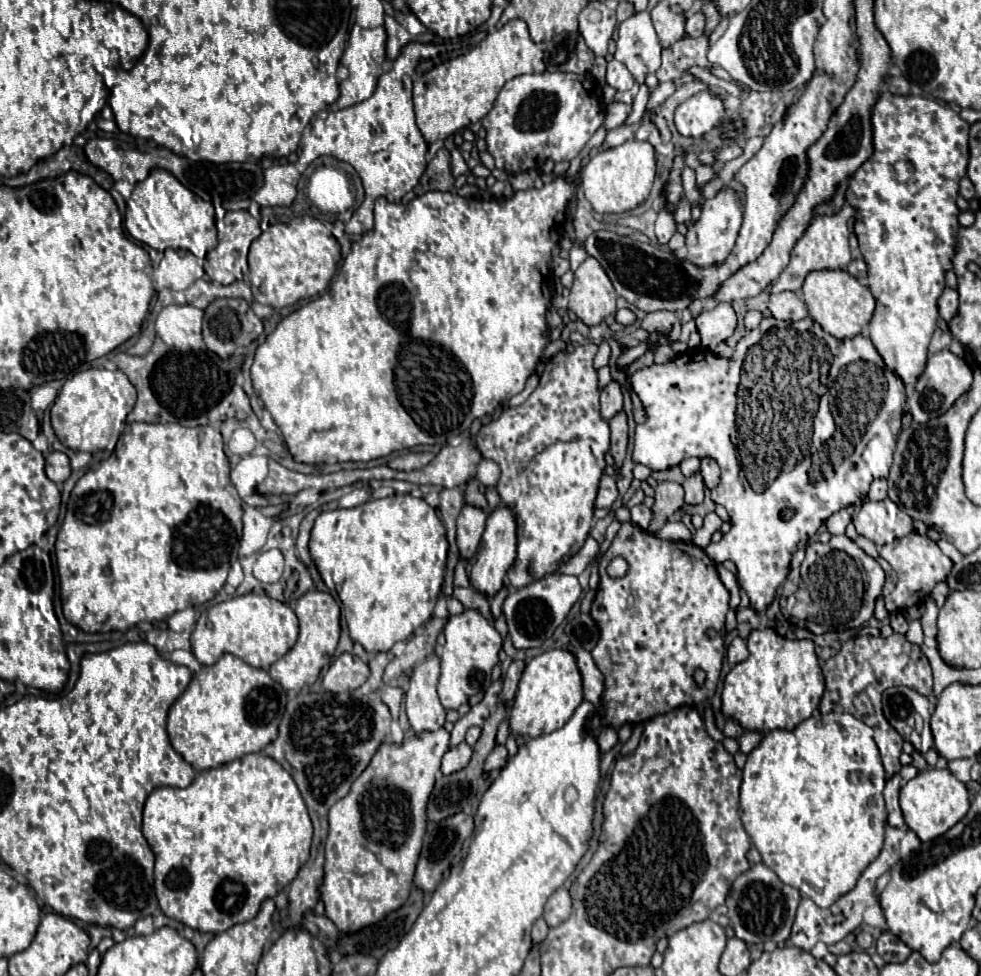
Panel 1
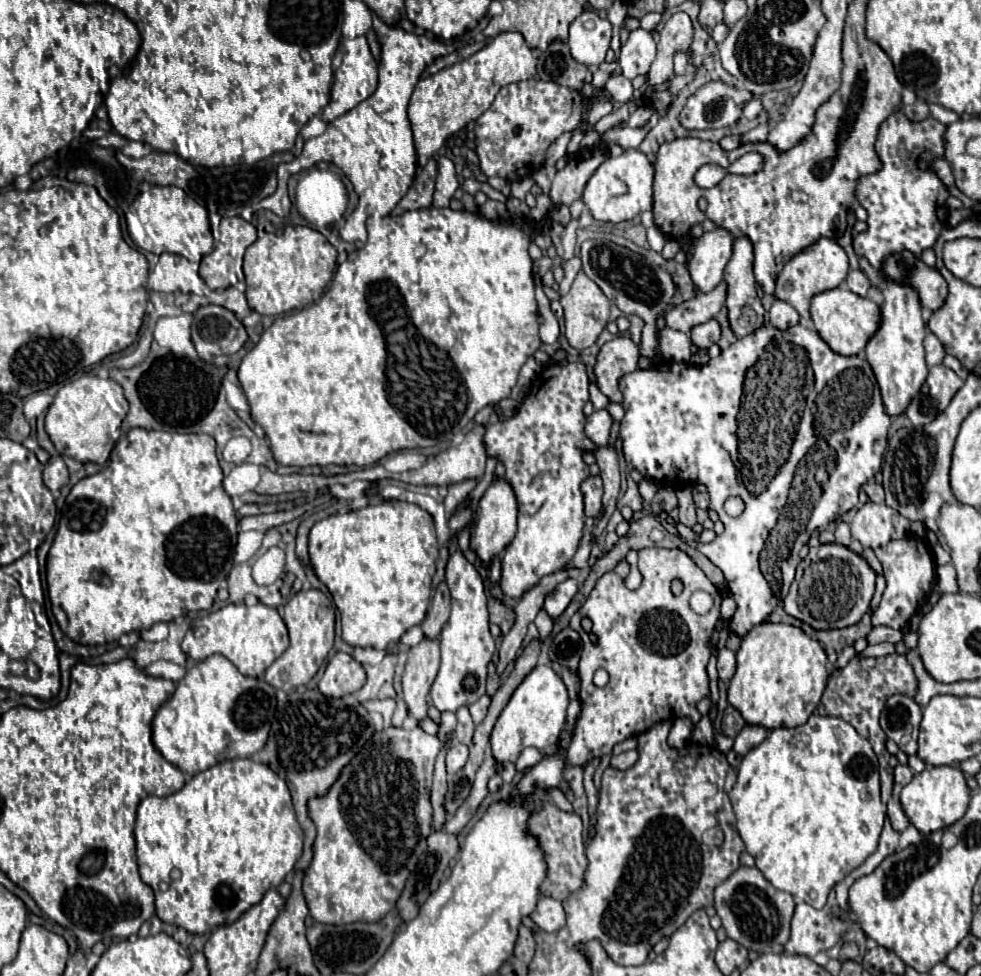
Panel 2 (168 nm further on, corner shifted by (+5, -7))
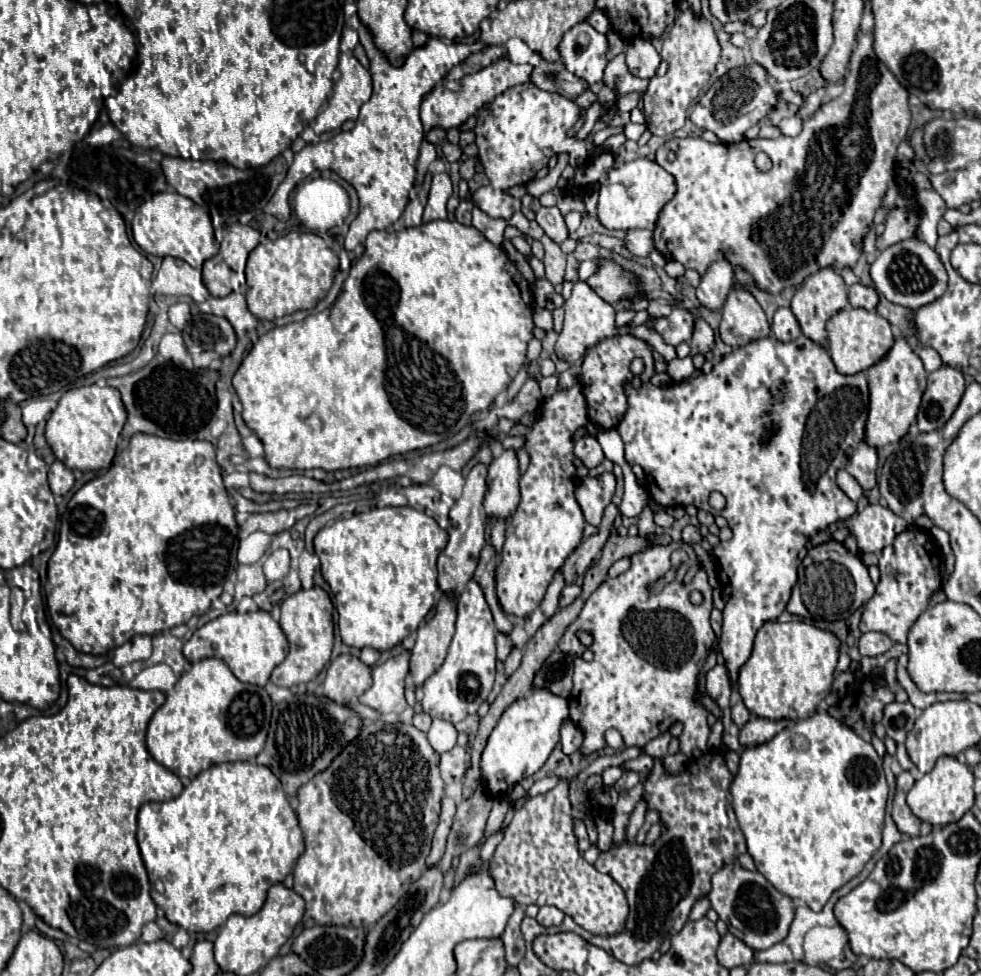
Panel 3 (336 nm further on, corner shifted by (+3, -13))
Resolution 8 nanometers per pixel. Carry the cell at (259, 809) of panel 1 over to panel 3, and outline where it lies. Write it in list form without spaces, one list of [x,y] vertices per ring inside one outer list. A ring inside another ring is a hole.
[[[226,762],[226,764],[216,764],[204,772],[200,772],[184,790],[178,798],[168,800],[168,802],[148,802],[140,808],[137,818],[137,833],[136,838],[140,844],[140,854],[142,860],[146,864],[150,882],[154,884],[156,880],[164,882],[164,894],[156,892],[156,888],[152,888],[152,898],[156,902],[156,906],[160,906],[166,914],[166,918],[174,924],[178,924],[180,928],[188,930],[188,932],[208,932],[214,930],[218,926],[224,924],[224,920],[232,914],[242,914],[242,916],[252,916],[256,914],[268,894],[268,888],[272,884],[278,884],[286,878],[286,874],[292,872],[294,862],[298,860],[298,856],[304,852],[304,838],[302,838],[302,830],[298,826],[298,818],[284,794],[284,790],[280,788],[280,780],[276,780],[276,776],[272,774],[272,770],[268,766],[258,766],[254,762]]]

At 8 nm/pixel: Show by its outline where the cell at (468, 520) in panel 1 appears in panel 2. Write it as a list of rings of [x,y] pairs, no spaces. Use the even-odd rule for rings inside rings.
[[[456,550],[448,558],[446,584],[452,596],[452,604],[450,604],[452,612],[440,634],[442,662],[440,662],[438,676],[430,688],[430,698],[440,712],[446,710],[456,712],[460,706],[470,706],[486,692],[488,662],[492,660],[496,646],[488,630],[488,610],[486,610],[486,594],[484,594],[482,578],[474,568],[474,564],[466,560],[462,550]]]

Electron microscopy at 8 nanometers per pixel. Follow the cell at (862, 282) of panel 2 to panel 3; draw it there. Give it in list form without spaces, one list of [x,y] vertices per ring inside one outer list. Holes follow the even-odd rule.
[[[854,284],[848,288],[848,300],[852,308],[864,308],[864,310],[876,310],[878,306],[878,292],[874,288]]]

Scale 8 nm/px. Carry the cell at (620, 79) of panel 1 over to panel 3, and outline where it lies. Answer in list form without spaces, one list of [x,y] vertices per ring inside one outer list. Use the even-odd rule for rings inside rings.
[[[630,92],[630,94],[626,94],[626,96],[620,96],[620,100],[618,100],[618,110],[620,110],[620,112],[630,112],[630,110],[634,110],[634,108],[638,106],[638,100],[640,100],[640,94],[638,94],[638,92]]]

